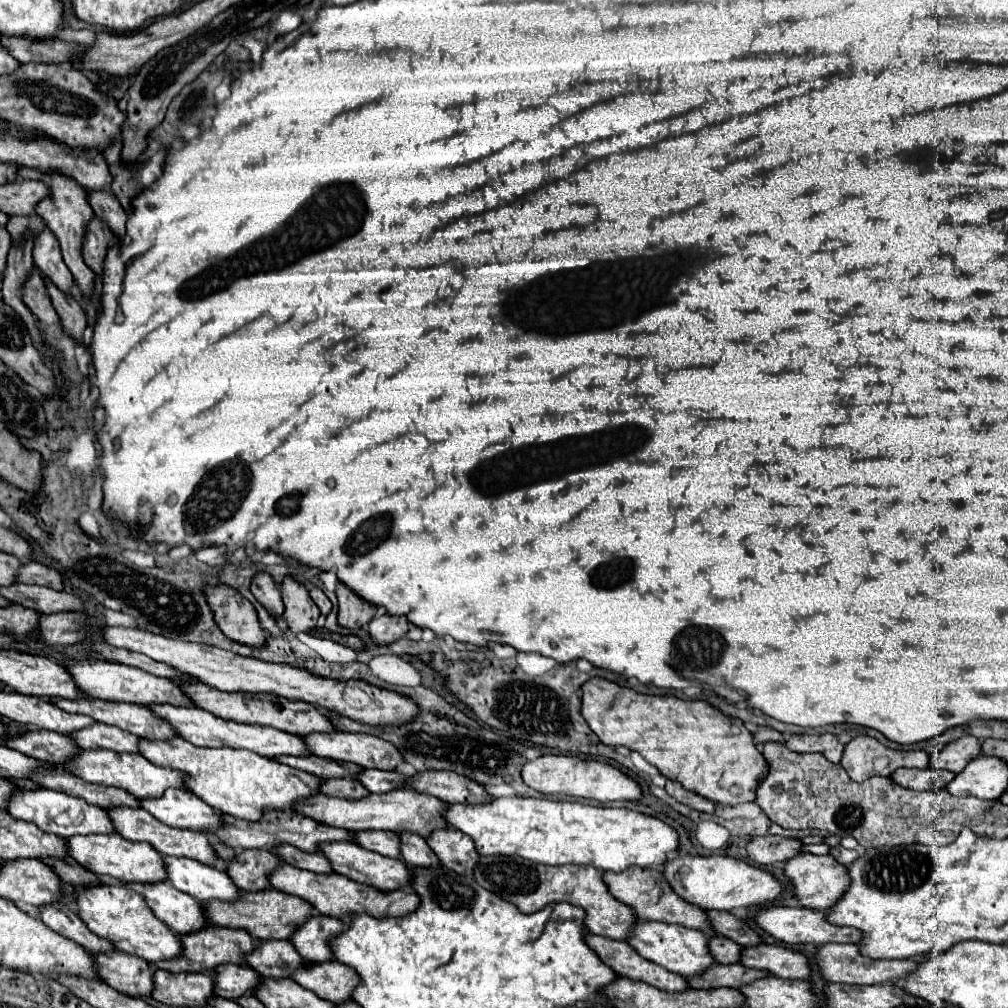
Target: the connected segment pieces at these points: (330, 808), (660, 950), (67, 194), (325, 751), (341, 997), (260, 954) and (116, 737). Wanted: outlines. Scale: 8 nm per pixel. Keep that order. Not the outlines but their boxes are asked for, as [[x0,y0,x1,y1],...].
[[297,788,449,838],[627,920,715,978],[35,174,95,298],[305,732,405,770],[293,960,361,1004],[247,940,305,978],[71,722,143,754]]

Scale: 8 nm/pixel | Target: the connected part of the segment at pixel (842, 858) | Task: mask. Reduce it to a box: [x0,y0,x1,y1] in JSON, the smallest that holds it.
[831,846,859,866]

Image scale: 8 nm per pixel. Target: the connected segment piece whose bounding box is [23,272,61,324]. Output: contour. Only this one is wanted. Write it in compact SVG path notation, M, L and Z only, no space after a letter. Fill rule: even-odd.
M35 272L35 274L27 280L23 298L25 298L25 304L31 308L31 312L33 312L43 324L59 324L59 322L61 322L59 316L57 316L57 312L53 310L51 298L49 298L49 294L47 294L45 282L43 282L43 278L39 276L39 272Z

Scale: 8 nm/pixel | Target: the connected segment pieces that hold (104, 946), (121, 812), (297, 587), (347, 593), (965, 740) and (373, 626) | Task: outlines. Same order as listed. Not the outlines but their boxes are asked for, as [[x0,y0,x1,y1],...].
[[41,904,115,954],[109,808,225,868],[279,576,321,632],[337,582,377,628],[931,734,981,774],[367,614,409,644]]

